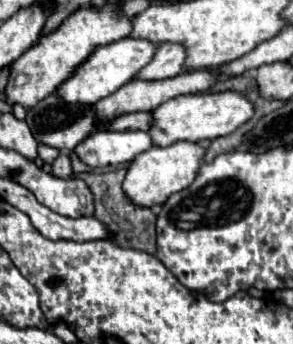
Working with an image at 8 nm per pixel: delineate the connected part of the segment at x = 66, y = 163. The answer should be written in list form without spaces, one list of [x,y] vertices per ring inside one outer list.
[[[60,153],[54,159],[54,163],[52,163],[52,175],[62,177],[62,179],[66,179],[66,177],[72,175],[72,163],[70,163],[70,157],[66,153]]]

